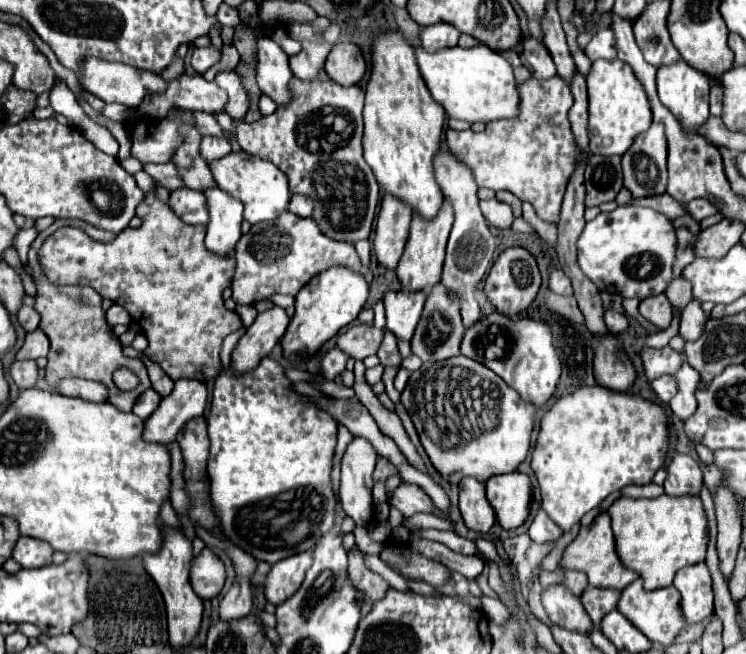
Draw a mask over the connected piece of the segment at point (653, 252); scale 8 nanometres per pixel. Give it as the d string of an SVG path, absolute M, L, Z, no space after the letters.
M617 206L609 214L599 214L585 224L585 230L577 242L579 266L587 278L591 278L603 292L621 294L623 298L649 298L663 294L673 280L673 260L677 250L677 238L671 218L643 206Z

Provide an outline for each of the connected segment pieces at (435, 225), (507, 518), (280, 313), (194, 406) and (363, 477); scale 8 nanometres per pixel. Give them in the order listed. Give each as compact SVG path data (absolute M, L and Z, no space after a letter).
M443 198L441 212L437 212L437 218L427 220L427 218L417 218L417 214L413 214L409 238L407 238L403 256L395 268L397 278L405 290L409 290L409 292L423 290L429 294L429 290L441 280L441 270L443 270L443 260L445 260L445 244L447 244L451 224L453 224L453 208L449 206L449 202L445 202L445 198Z
M511 472L487 480L487 500L495 510L497 522L505 530L519 528L529 516L531 480L527 474Z
M275 306L269 312L261 312L233 350L233 374L245 374L257 368L257 362L261 362L261 358L265 358L285 334L287 324L289 316L281 306Z
M181 378L169 396L161 400L157 410L145 422L145 440L157 444L169 444L177 432L193 416L201 416L207 406L207 386L191 378Z
M353 436L353 440L349 442L349 446L341 458L339 498L341 498L341 506L343 506L345 514L351 516L355 520L355 524L367 524L369 518L373 516L373 496L371 496L373 480L371 480L371 474L375 470L375 462L377 462L377 452L371 446L371 442L363 436Z

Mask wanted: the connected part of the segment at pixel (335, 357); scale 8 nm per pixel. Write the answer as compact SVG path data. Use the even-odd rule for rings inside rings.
M337 346L333 350L329 350L325 354L325 358L321 360L321 374L327 380L333 380L337 374L341 374L345 370L345 364L349 360L349 354L345 354L343 350L337 350Z

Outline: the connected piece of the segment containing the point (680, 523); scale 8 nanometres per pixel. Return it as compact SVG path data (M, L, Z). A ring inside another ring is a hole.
M663 494L653 500L621 496L609 506L607 514L611 516L617 556L629 570L639 574L645 590L671 586L677 570L705 560L709 530L701 498L697 496L671 498Z

